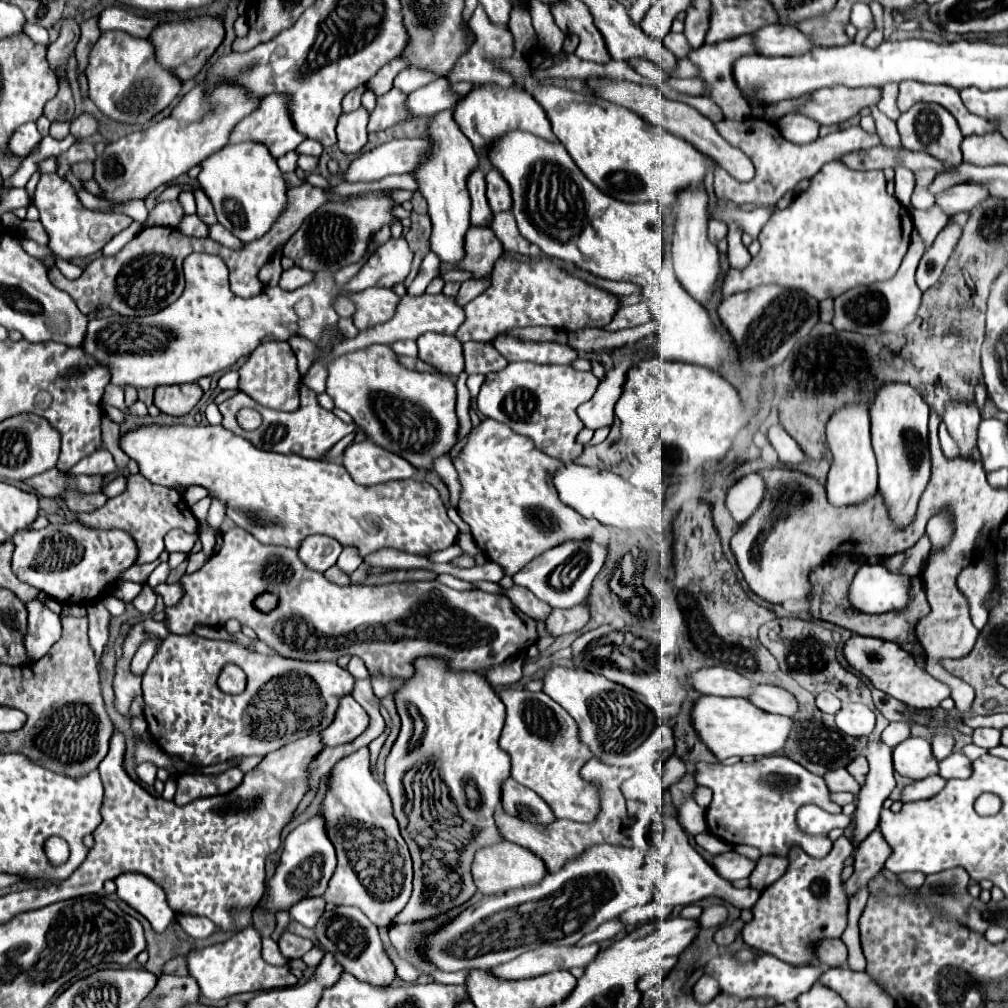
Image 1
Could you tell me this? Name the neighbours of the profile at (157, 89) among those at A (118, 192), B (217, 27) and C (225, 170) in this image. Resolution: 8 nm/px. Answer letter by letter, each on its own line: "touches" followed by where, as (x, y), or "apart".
A: touches (144, 126)
B: touches (161, 64)
C: apart

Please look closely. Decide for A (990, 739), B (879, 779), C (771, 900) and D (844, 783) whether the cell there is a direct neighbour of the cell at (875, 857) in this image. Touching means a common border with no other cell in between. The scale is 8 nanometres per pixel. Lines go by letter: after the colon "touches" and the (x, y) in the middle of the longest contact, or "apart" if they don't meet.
A: apart
B: touches (864, 838)
C: touches (844, 890)
D: apart

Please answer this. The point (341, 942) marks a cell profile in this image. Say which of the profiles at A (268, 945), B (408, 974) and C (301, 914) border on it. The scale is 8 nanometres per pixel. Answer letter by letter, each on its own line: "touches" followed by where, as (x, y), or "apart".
A: apart
B: touches (392, 962)
C: touches (318, 920)

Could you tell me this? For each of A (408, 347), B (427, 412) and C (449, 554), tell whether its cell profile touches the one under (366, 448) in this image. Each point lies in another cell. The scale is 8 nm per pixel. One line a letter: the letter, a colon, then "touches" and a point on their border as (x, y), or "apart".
A: apart
B: touches (395, 454)
C: apart

